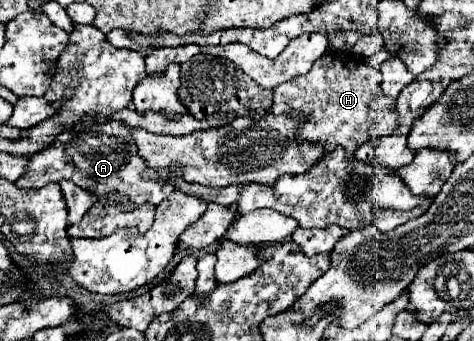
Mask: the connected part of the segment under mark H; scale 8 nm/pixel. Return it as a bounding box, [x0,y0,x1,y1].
[271,54,397,158]

